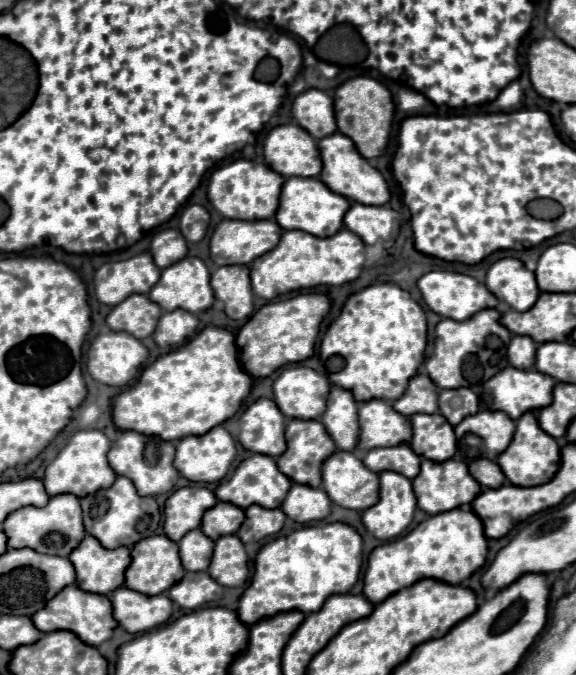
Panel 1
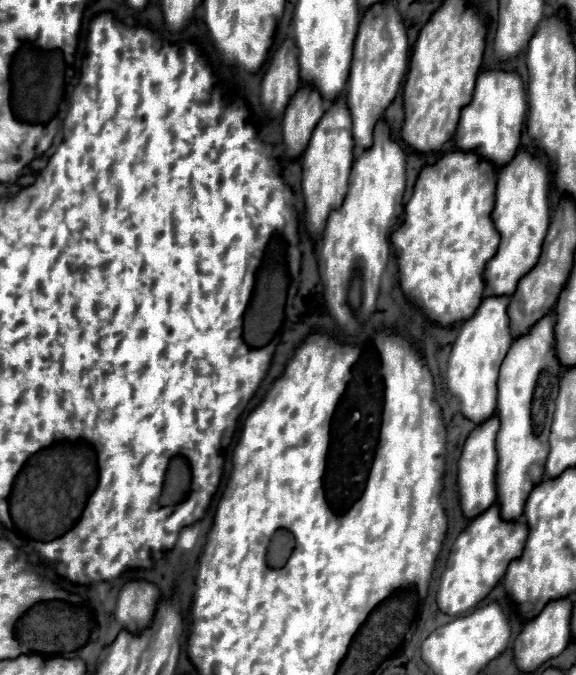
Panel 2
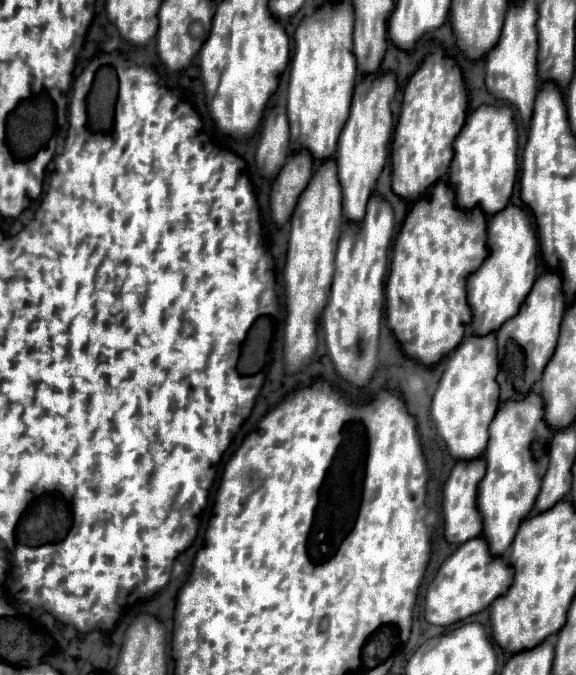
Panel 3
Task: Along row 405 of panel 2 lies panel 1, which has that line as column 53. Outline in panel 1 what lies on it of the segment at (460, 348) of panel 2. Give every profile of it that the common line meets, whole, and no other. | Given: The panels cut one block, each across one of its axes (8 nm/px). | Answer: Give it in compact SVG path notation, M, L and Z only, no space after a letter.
M80 430L74 434L74 440L68 442L54 462L44 472L44 488L48 496L58 494L74 494L76 498L84 498L100 488L110 488L116 480L114 470L108 466L106 454L110 450L110 440L100 430Z

